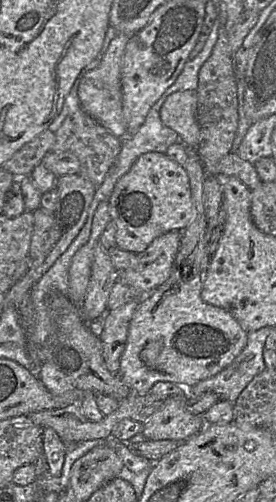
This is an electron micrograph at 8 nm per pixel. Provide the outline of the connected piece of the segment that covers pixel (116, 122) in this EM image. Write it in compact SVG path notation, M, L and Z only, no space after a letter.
M116 33L100 64L83 74L77 91L81 108L120 139L127 136L126 122L122 111L121 66L126 44L131 36Z

